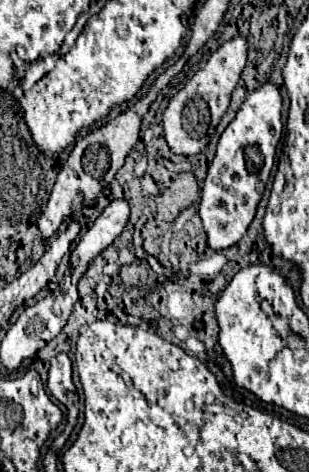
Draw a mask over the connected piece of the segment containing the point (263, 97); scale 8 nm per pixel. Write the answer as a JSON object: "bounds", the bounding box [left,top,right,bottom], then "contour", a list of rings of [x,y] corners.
{"bounds":[200,82,282,250],"contour":[[[266,82],[246,96],[236,118],[226,126],[218,140],[216,156],[210,162],[200,202],[200,218],[208,234],[212,250],[224,250],[236,244],[250,222],[254,220],[256,206],[262,198],[270,170],[274,164],[276,144],[282,138],[282,96],[280,90]]]}

